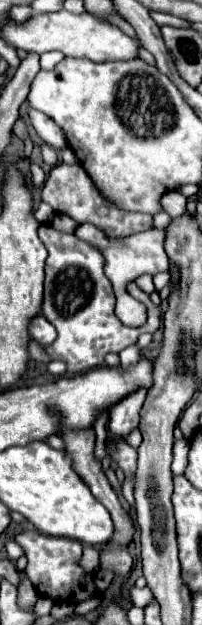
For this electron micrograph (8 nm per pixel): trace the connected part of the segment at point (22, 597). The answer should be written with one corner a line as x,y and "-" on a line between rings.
21,571
21,573
21,581
24,582
21,582
18,586
18,604
20,605
20,607
28,609
35,605
38,600
39,594
33,584
29,582
30,580
25,575
25,572

